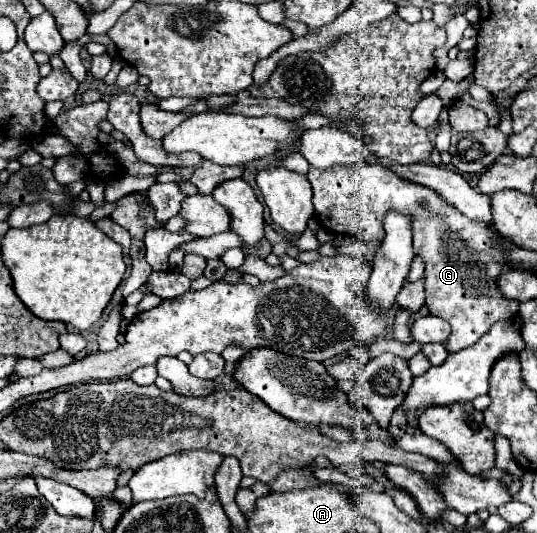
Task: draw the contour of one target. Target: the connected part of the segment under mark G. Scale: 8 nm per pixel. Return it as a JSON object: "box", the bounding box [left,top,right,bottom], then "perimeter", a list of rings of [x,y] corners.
{"box":[308,163,518,353],"perimeter":[[[366,163],[344,169],[310,167],[308,181],[312,185],[312,203],[318,223],[338,235],[356,235],[362,241],[380,243],[384,235],[384,215],[396,209],[412,217],[414,253],[426,263],[426,307],[432,315],[450,323],[452,335],[446,341],[450,353],[474,345],[496,321],[518,313],[516,301],[506,301],[498,293],[496,279],[506,269],[504,253],[494,247],[496,231],[484,223],[466,219],[458,209],[444,203],[432,189],[414,185],[386,165]]]}

